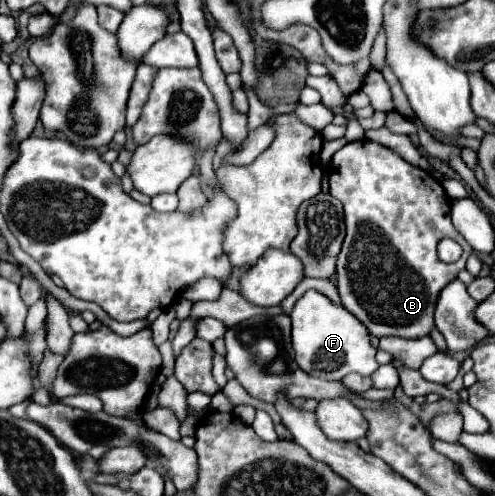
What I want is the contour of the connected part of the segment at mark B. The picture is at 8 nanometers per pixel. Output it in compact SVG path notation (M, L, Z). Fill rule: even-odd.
M372 140L348 142L344 148L340 148L334 154L330 166L332 166L330 194L342 200L344 220L346 220L346 240L342 244L342 252L338 254L338 268L336 268L342 304L350 308L350 312L366 328L370 328L370 334L376 338L428 336L436 328L434 308L442 288L454 282L458 272L466 268L468 256L474 252L450 220L448 194L432 174L408 164L390 148ZM438 236L452 238L464 248L464 254L458 262L446 264L438 258L436 252Z

